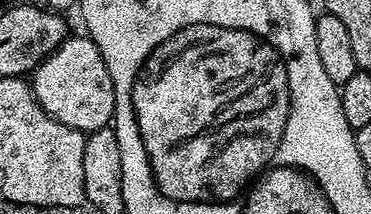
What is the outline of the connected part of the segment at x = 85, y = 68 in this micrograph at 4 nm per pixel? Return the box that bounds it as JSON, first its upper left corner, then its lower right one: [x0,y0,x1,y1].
[31,36,115,132]

